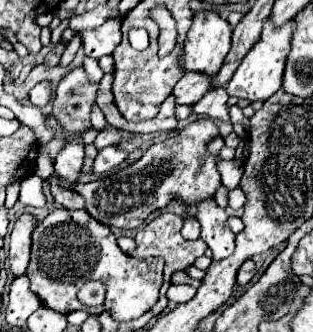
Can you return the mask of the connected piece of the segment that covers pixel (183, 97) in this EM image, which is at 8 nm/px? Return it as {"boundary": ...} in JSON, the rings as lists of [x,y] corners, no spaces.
{"boundary":[[[183,74],[183,78],[173,86],[175,104],[195,104],[205,92],[207,84],[211,82],[211,76],[199,76],[199,74]]]}

